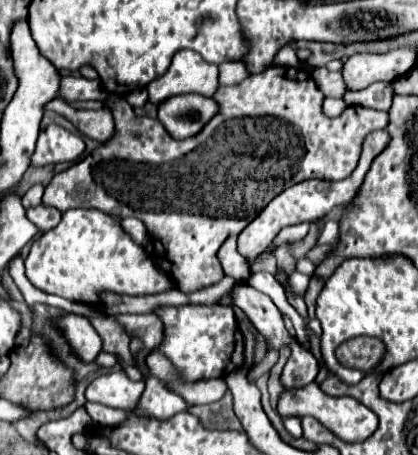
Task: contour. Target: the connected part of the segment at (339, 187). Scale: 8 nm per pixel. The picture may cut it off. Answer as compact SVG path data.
M374 132L364 140L364 148L362 148L362 156L360 162L356 166L356 170L352 172L352 176L338 180L338 182L328 182L324 184L322 180L304 180L300 184L294 184L290 188L286 188L282 194L278 194L238 236L238 252L252 260L256 256L260 256L264 252L264 248L276 238L276 234L292 224L300 224L300 222L314 222L320 220L324 214L328 214L332 208L344 206L348 204L360 190L366 172L370 170L370 162L382 152L386 150L386 144L390 144L390 134L388 132Z

